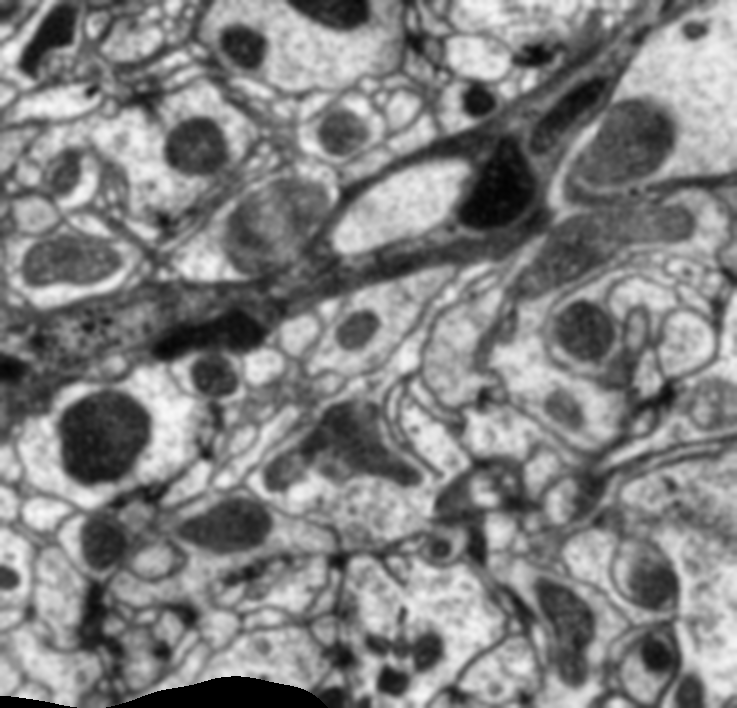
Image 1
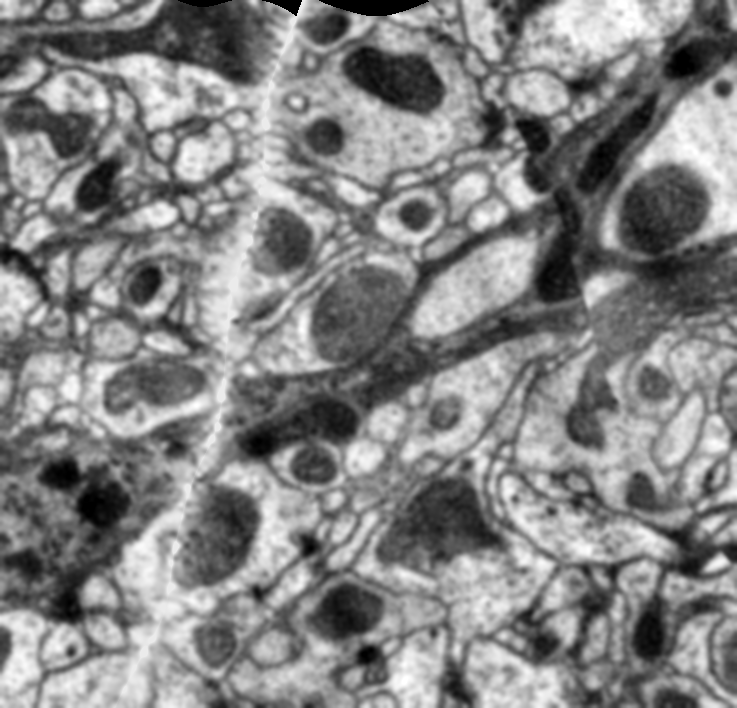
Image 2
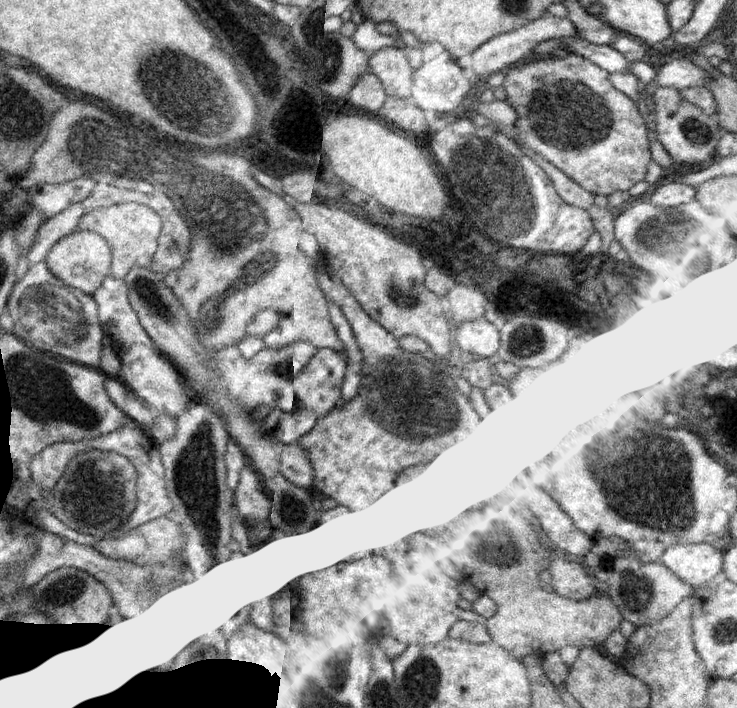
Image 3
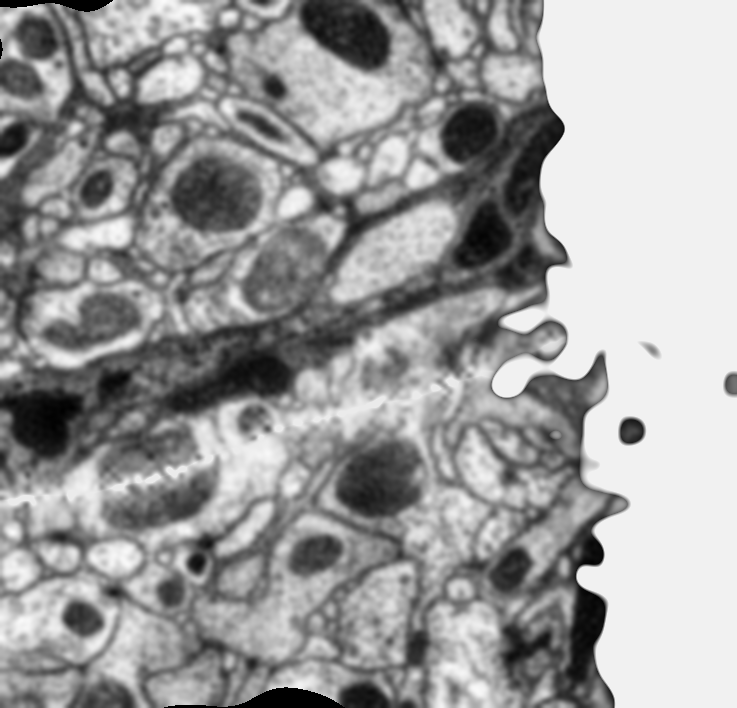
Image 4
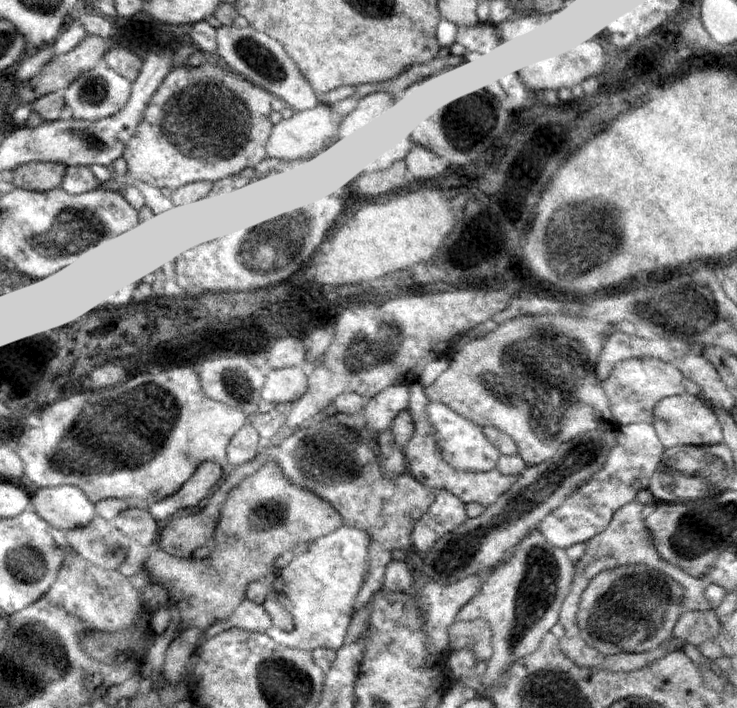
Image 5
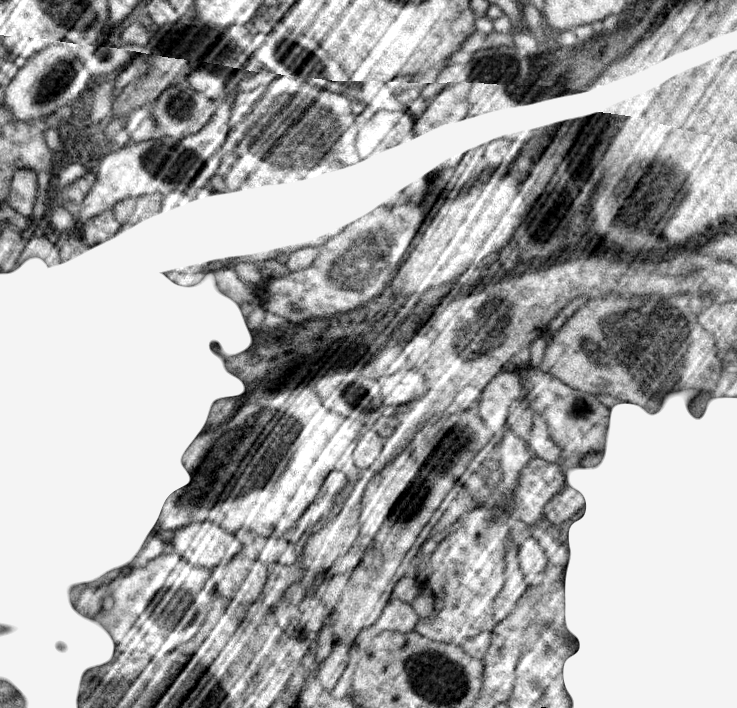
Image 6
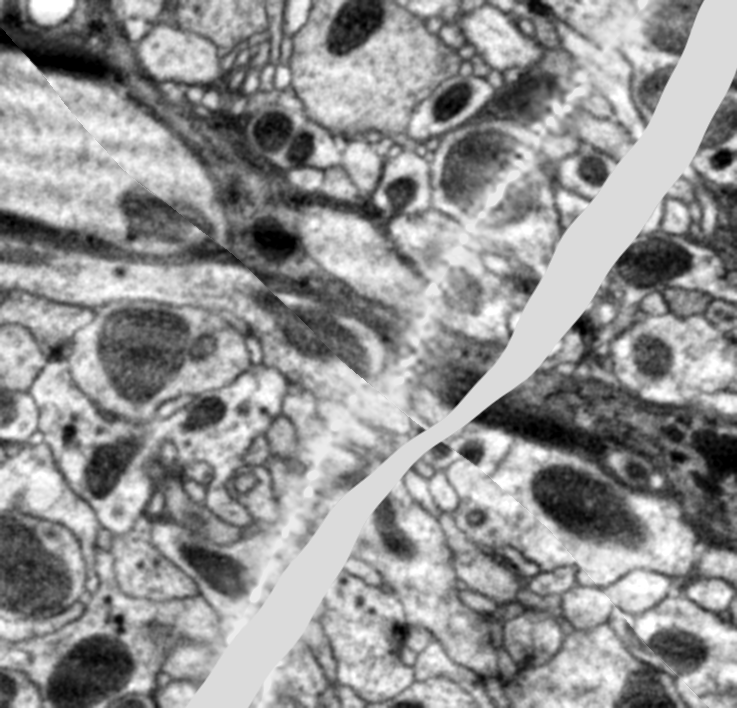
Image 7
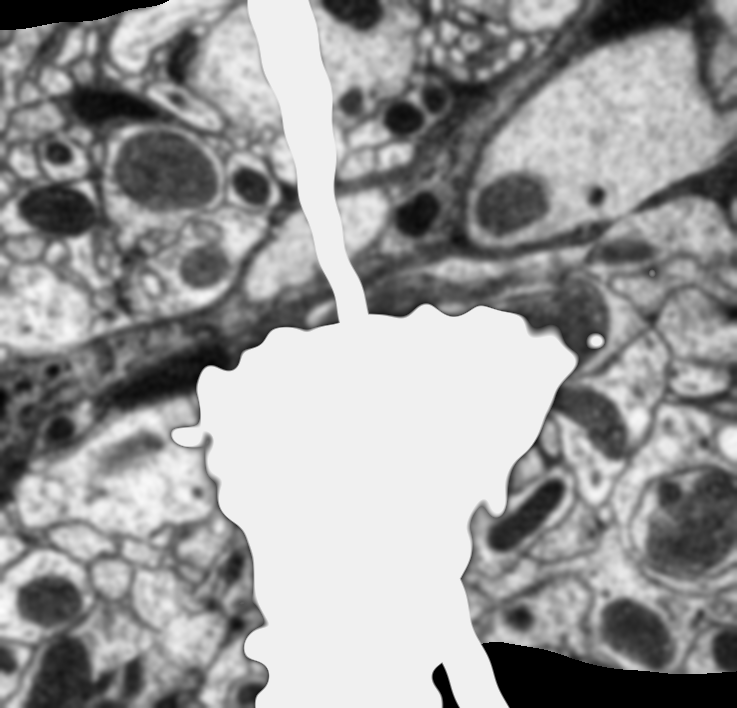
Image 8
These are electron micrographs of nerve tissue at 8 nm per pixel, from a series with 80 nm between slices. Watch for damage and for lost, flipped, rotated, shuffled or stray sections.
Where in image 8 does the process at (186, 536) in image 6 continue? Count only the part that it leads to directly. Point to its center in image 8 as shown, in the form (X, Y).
(79, 541)

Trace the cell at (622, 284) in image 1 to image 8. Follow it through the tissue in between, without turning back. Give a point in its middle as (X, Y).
(647, 292)

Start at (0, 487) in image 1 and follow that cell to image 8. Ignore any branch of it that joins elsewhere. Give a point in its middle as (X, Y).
(0, 550)

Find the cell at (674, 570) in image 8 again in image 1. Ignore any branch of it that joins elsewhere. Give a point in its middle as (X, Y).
(640, 573)

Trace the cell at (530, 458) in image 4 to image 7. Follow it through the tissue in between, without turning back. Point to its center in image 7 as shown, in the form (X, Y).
(104, 459)

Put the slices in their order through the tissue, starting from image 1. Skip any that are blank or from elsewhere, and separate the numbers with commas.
1, 2, 3, 4, 5, 6, 7, 8

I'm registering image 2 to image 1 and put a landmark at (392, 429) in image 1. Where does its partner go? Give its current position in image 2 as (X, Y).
(493, 503)

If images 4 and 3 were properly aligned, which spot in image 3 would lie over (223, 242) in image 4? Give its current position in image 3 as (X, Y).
(559, 164)

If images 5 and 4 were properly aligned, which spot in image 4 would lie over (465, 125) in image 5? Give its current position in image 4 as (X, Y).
(456, 140)

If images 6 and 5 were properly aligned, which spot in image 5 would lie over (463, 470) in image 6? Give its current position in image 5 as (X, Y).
(336, 483)

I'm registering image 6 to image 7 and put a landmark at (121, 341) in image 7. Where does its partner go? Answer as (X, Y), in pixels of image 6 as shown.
(669, 344)

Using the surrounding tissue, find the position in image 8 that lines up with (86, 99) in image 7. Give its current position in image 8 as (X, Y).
(634, 47)

